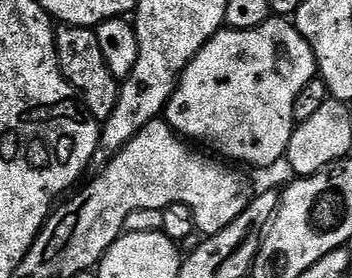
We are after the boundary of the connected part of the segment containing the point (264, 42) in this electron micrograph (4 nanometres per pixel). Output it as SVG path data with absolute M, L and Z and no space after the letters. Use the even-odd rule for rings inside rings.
M272 18L261 26L253 26L253 30L224 27L201 46L187 69L179 75L179 85L169 98L165 119L180 137L212 148L216 152L212 153L224 161L248 164L251 168L271 168L286 157L289 138L296 126L293 104L297 102L297 94L301 94L316 76L313 50L290 19Z

